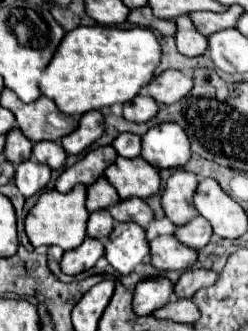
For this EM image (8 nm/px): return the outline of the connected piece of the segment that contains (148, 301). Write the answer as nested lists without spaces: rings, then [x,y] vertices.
[[[165,276],[145,278],[137,284],[133,292],[133,312],[135,314],[151,314],[153,310],[165,306],[171,300],[173,284]]]

